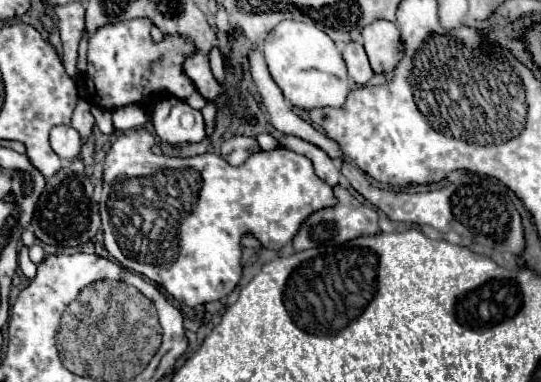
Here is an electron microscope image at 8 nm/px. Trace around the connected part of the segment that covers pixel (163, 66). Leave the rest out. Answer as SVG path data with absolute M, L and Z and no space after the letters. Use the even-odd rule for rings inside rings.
M129 19L105 25L91 35L85 83L95 89L97 97L91 99L97 107L111 111L125 105L147 105L147 109L153 109L165 95L185 101L195 91L193 81L189 81L183 71L183 61L197 53L197 49L181 35L165 35L163 41L155 43L149 29L151 25L147 19Z

